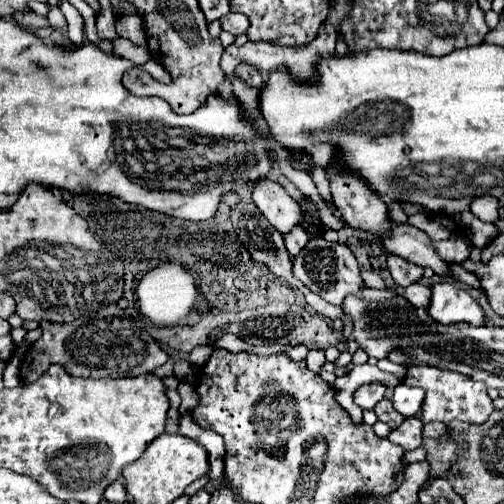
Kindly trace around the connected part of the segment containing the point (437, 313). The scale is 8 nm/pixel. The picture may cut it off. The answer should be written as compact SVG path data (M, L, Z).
M435 284L429 314L439 324L467 322L471 326L485 324L485 312L465 290L457 290L453 284Z

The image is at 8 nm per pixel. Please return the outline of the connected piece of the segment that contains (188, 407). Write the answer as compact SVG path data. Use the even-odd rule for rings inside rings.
M181 384L179 386L179 394L181 394L181 398L183 398L183 402L181 402L181 414L191 414L193 410L195 410L195 404L199 404L199 396L197 396L197 392L195 392L195 386L191 386L191 384Z

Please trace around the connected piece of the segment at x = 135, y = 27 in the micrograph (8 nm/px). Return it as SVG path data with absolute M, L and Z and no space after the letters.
M119 16L115 20L115 30L119 36L131 40L135 46L147 44L147 36L143 32L141 20L135 20L135 16Z

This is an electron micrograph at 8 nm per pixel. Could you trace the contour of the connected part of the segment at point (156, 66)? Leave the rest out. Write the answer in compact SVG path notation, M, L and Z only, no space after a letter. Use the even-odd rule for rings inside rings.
M155 60L145 62L141 68L143 68L145 72L149 72L155 80L171 80L171 74L169 74L169 72L165 72L165 68L163 68L159 62L155 62Z

